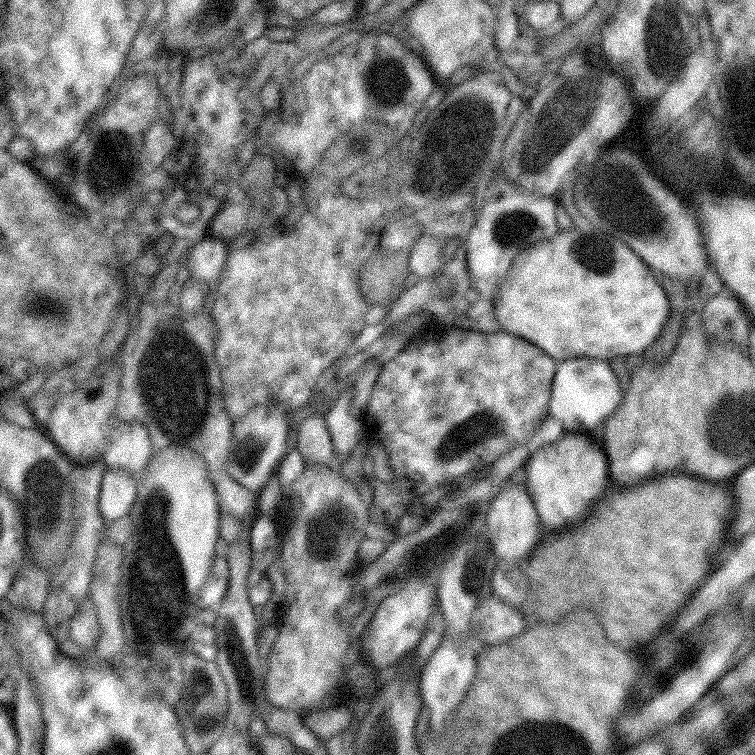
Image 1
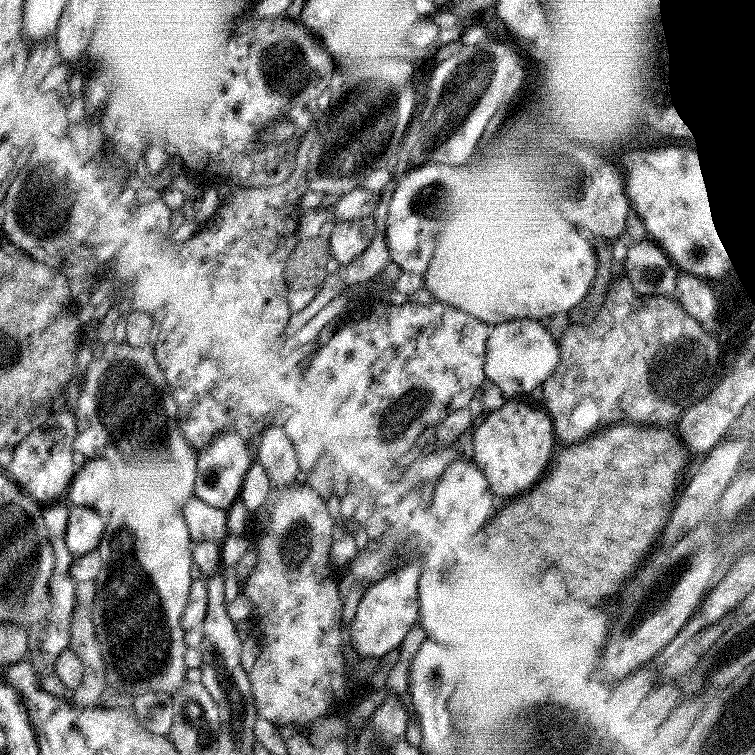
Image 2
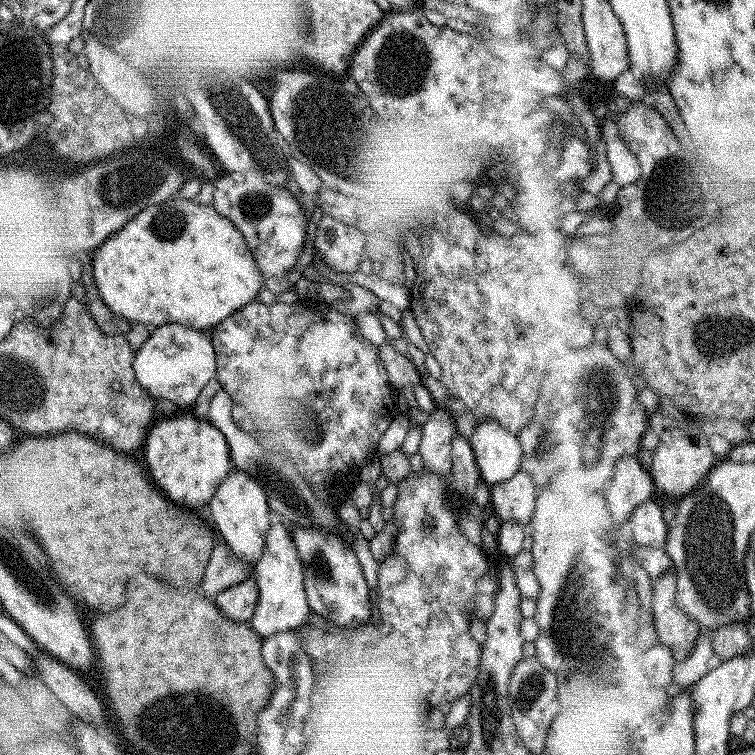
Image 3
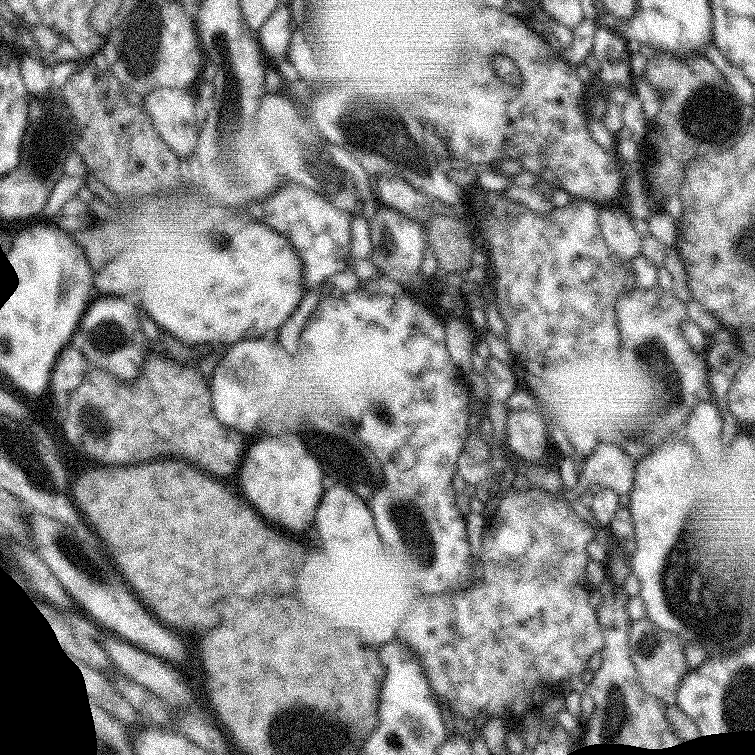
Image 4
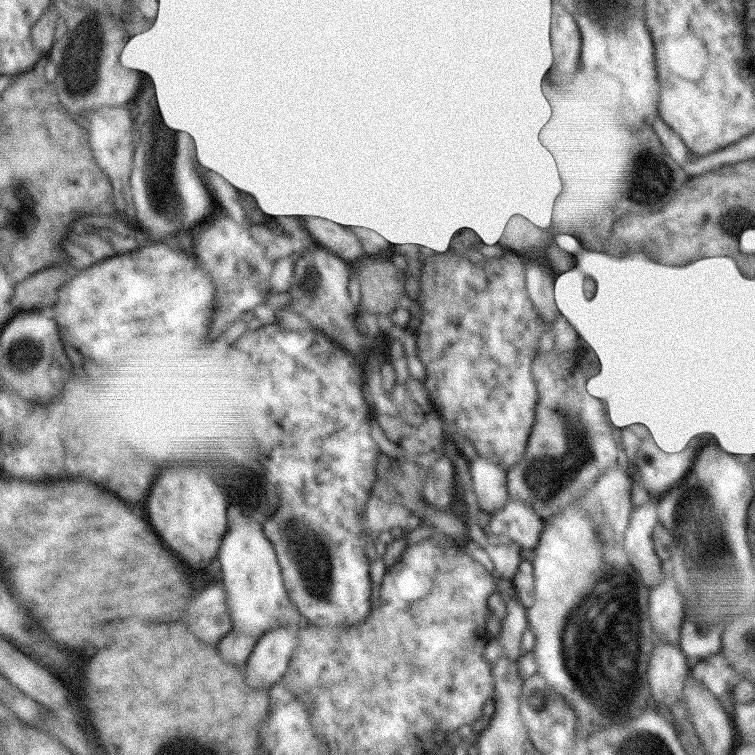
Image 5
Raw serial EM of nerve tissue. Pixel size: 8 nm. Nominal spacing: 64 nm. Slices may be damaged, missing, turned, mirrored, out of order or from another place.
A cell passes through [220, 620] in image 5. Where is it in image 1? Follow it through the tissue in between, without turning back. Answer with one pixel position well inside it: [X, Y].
[508, 581]

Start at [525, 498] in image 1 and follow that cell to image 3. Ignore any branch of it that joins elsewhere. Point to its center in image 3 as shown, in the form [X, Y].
[239, 507]

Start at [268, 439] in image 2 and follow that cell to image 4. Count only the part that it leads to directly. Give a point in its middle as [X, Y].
[526, 433]

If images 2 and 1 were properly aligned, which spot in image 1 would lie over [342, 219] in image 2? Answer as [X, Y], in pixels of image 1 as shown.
[424, 238]

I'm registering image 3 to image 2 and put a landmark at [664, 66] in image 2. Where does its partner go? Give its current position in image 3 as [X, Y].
[21, 77]

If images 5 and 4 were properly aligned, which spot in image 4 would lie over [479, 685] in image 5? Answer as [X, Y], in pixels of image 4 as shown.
[586, 635]

